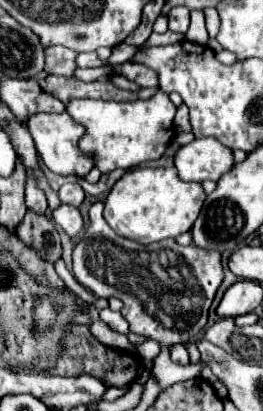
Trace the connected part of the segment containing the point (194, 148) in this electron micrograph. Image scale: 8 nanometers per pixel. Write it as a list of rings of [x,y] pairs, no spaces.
[[[200,138],[180,148],[174,164],[178,176],[186,182],[218,182],[234,166],[234,156],[232,150],[216,142],[216,138]]]

